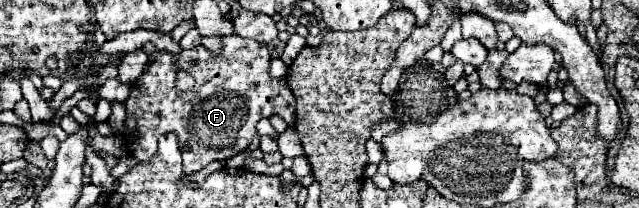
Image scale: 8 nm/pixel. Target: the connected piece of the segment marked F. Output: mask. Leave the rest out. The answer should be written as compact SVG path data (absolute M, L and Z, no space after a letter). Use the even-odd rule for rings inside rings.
M239 35L223 37L223 49L217 55L203 45L183 49L177 57L167 51L157 51L155 61L145 65L125 101L127 119L123 135L129 153L139 163L149 161L155 155L157 139L165 133L175 133L189 175L197 173L211 161L225 161L247 151L261 117L279 113L289 125L293 125L295 97L285 79L275 81L269 77L269 63L271 55L265 43ZM177 69L185 69L195 77L195 87L191 91L181 93L175 89Z

